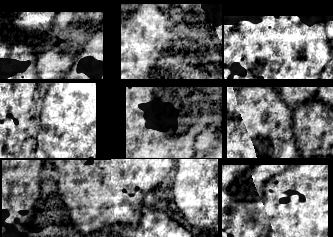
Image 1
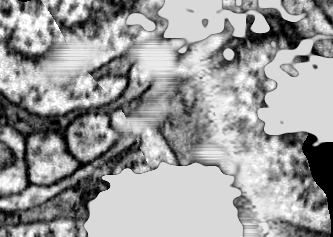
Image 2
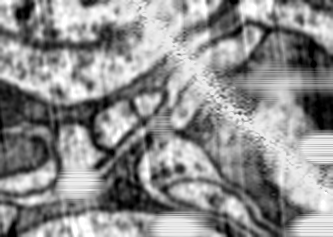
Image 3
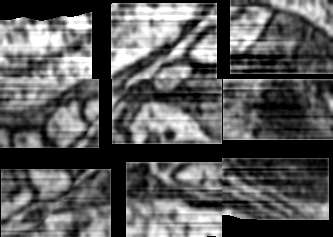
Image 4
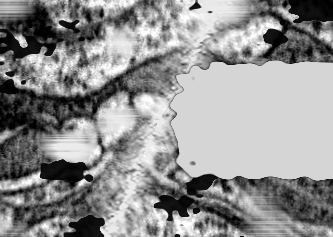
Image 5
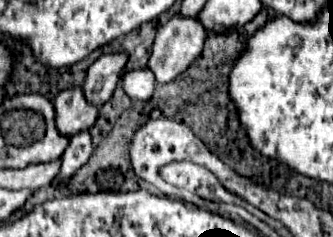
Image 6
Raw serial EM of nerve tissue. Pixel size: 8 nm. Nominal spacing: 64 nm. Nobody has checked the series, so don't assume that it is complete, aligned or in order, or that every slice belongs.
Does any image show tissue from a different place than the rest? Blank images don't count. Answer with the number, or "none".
1

